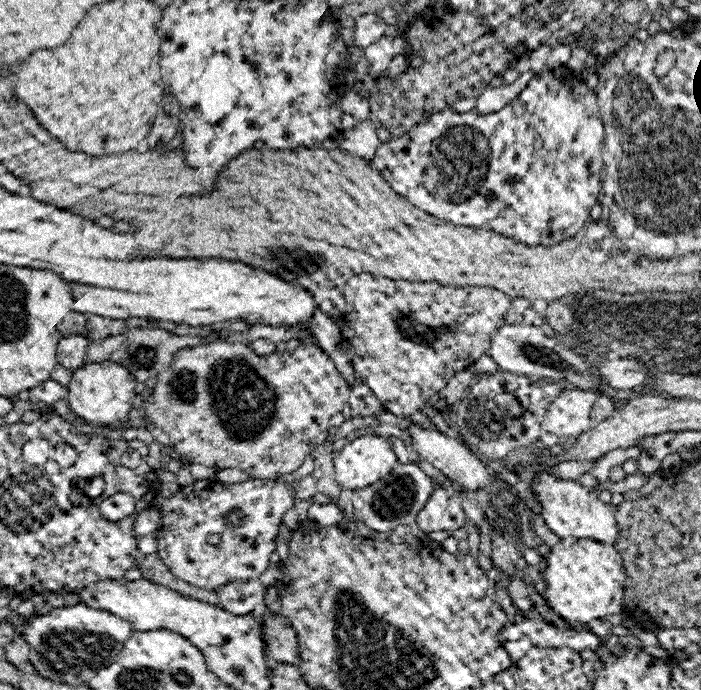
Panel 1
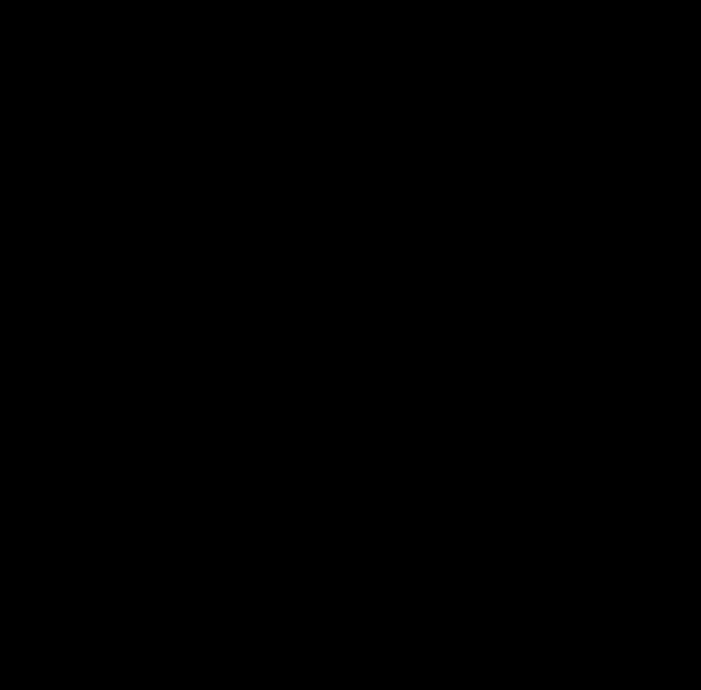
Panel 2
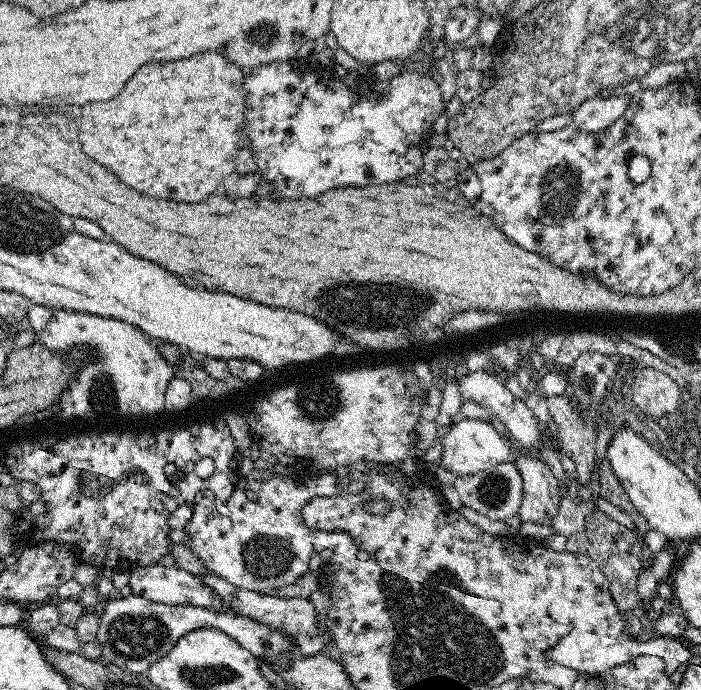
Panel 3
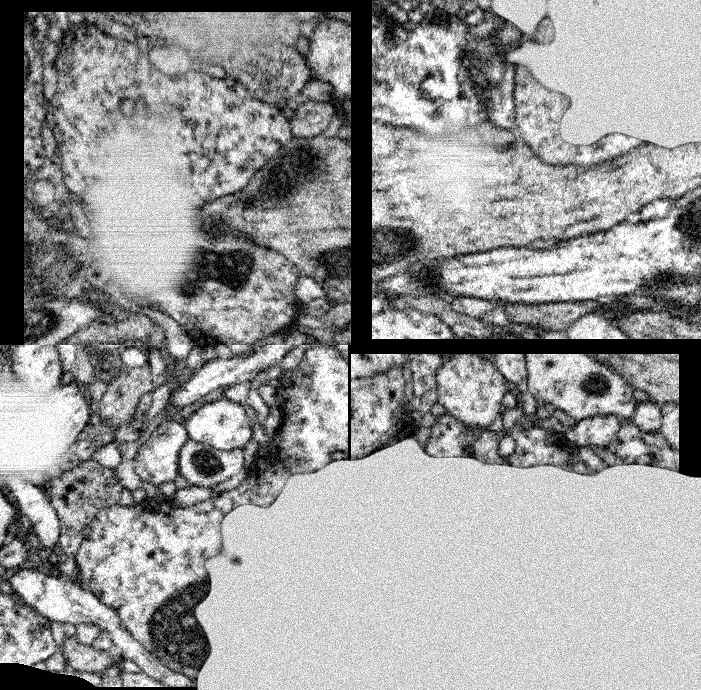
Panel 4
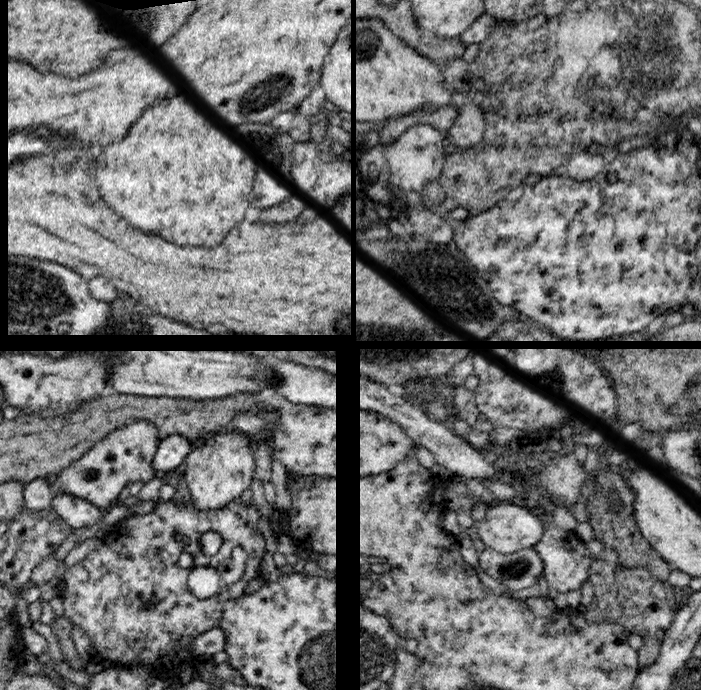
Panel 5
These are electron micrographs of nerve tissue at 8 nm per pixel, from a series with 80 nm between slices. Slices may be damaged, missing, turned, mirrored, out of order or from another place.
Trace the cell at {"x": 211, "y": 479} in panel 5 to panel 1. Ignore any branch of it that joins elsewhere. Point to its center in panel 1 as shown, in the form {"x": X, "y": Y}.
{"x": 100, "y": 393}

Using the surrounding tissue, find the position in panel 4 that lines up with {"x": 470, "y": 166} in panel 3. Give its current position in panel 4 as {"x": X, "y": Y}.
{"x": 282, "y": 116}

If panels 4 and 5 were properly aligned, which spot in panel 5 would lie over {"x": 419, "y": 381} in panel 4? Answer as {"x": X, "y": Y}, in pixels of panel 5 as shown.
{"x": 267, "y": 470}

